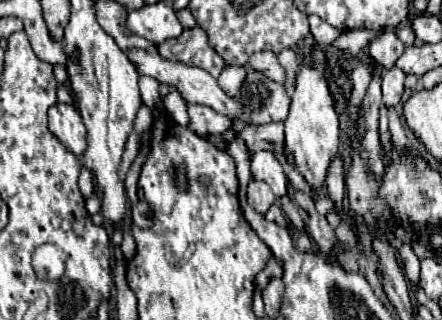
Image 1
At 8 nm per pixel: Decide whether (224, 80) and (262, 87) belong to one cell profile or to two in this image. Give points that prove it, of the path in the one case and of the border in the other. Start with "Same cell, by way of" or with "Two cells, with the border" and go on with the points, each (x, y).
Two cells, with the border (239, 96), (240, 88), (242, 87), (243, 81), (246, 77), (247, 68)

